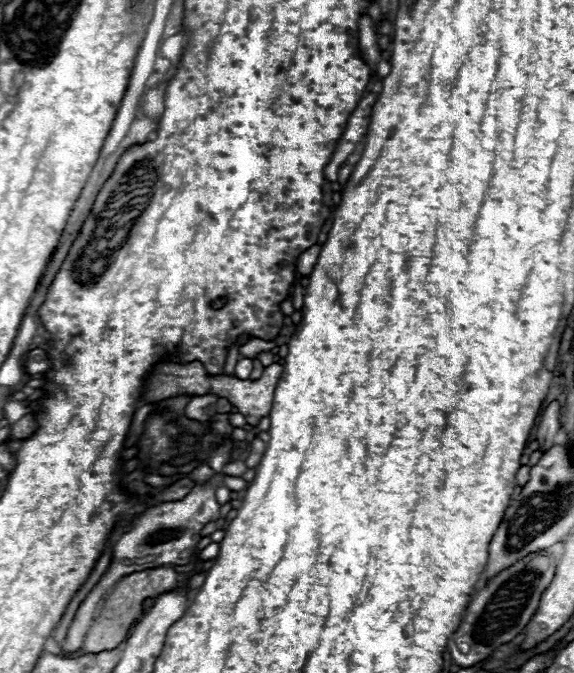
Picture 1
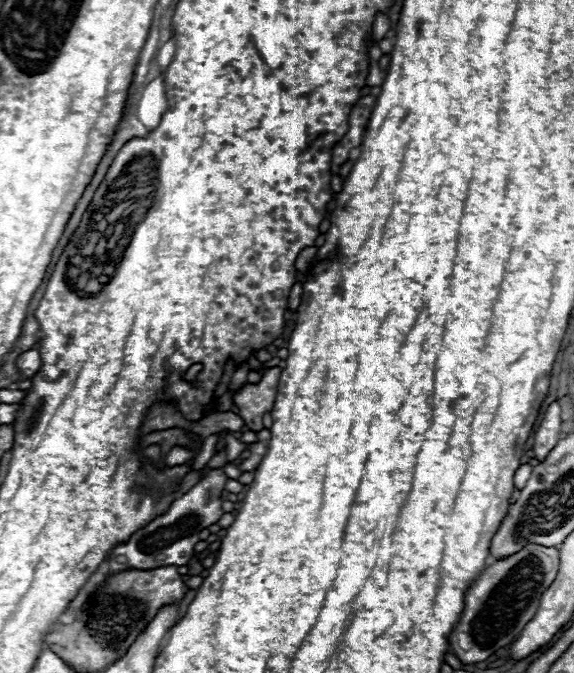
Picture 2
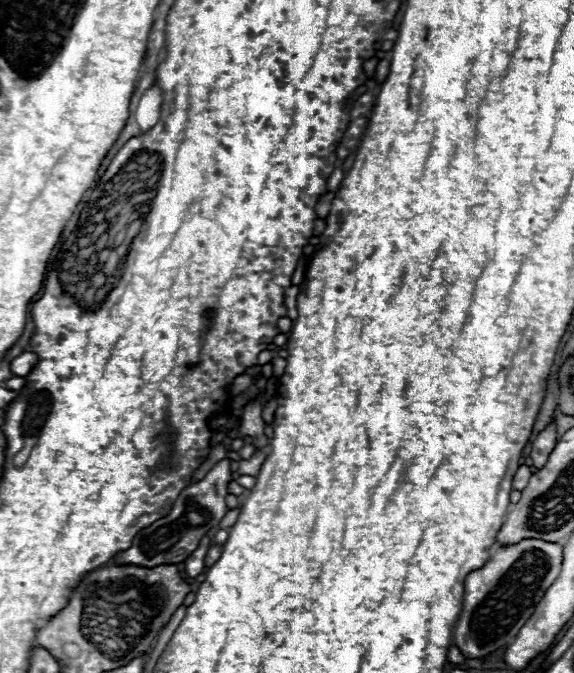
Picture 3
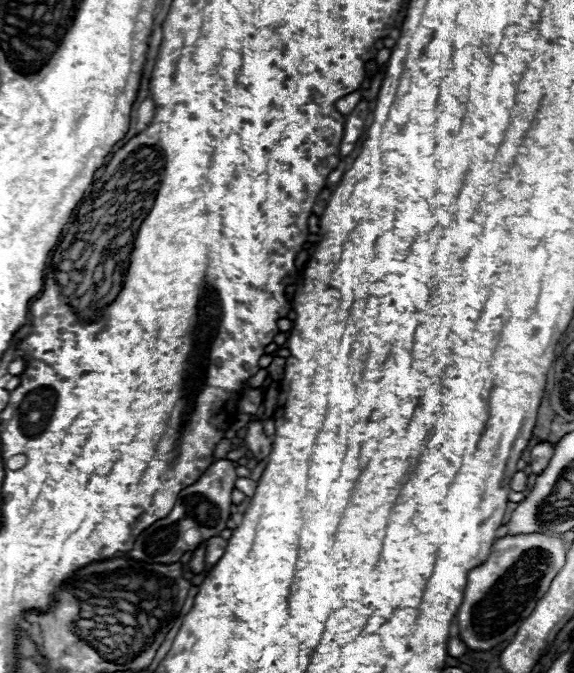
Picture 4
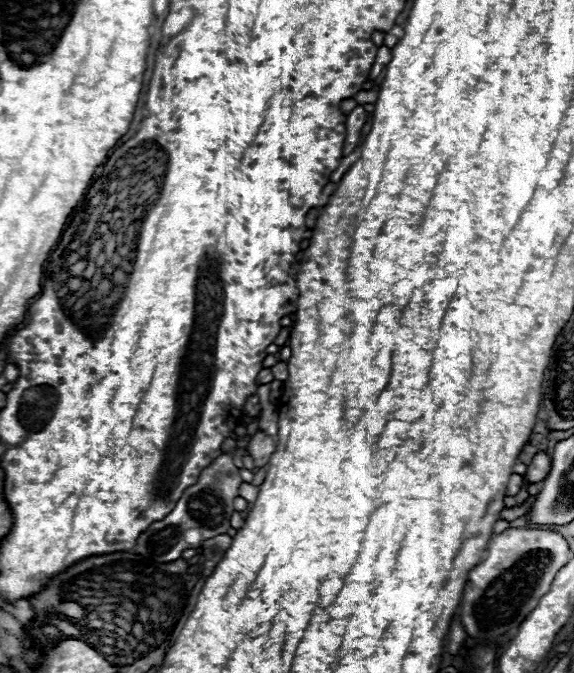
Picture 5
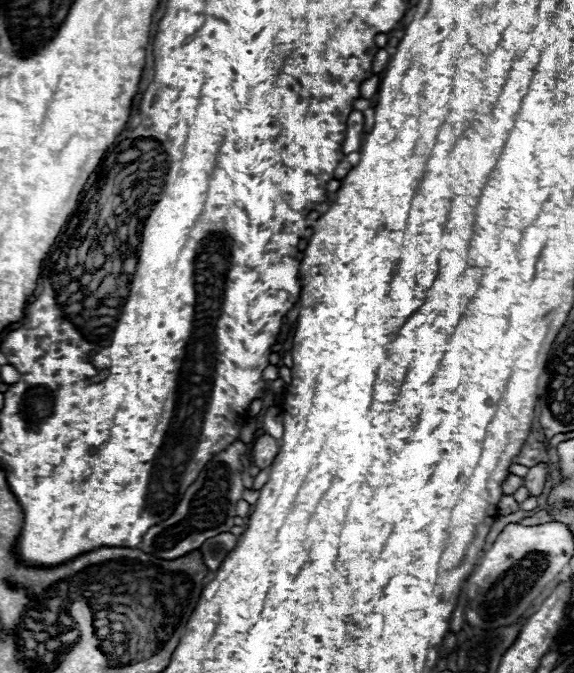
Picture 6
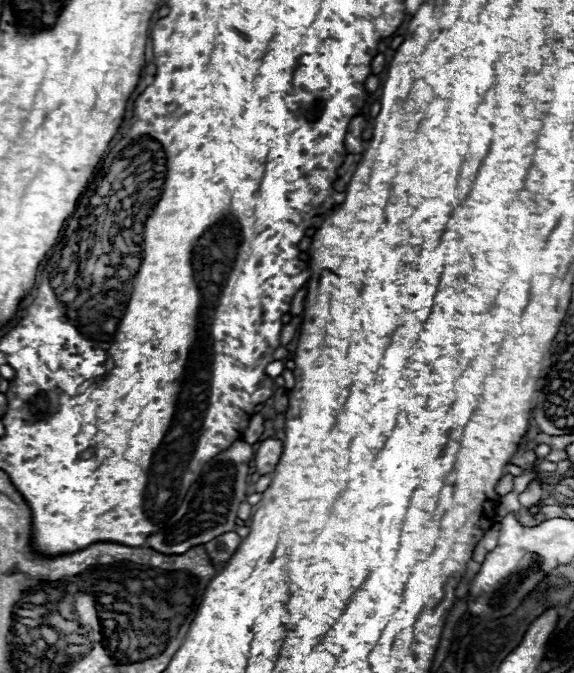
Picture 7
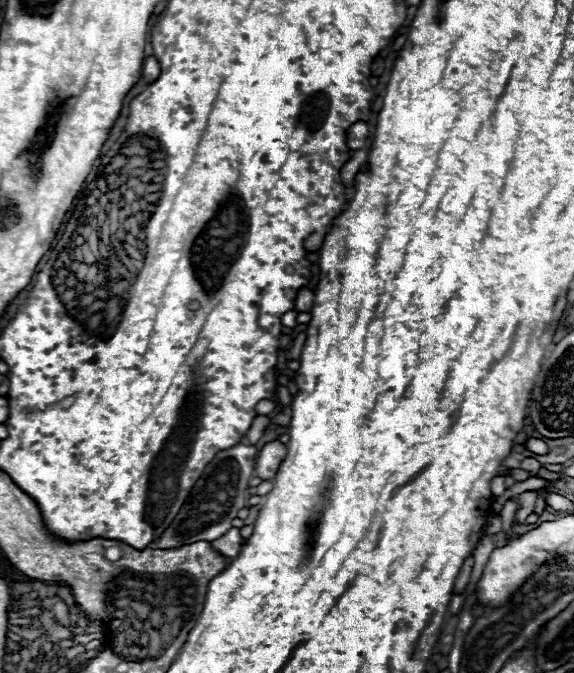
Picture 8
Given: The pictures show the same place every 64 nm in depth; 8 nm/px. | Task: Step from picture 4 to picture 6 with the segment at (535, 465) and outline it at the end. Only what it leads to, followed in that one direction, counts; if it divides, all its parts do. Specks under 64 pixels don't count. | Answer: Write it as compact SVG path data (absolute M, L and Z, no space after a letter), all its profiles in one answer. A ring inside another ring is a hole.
M538 464L538 466L528 470L528 474L524 476L524 486L528 488L528 496L538 498L544 492L546 474L548 474L548 466L546 464Z

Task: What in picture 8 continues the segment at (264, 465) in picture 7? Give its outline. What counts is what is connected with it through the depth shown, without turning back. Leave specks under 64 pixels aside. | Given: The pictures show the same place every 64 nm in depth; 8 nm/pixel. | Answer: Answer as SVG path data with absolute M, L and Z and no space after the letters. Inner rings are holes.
M268 442L256 460L256 476L260 480L272 480L286 458L286 446L282 442Z

